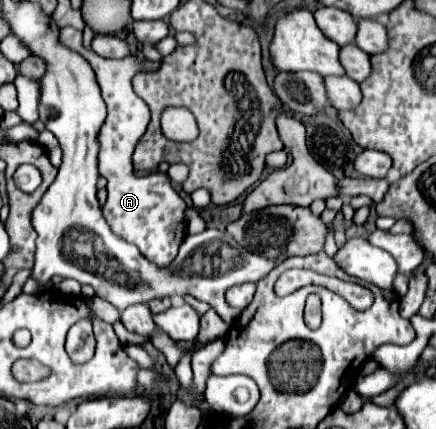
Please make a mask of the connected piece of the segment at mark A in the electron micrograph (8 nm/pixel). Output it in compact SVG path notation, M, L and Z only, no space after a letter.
M66 26L60 30L60 40L68 44L68 48L80 52L94 68L98 84L102 88L102 98L106 102L106 120L100 128L100 156L98 156L98 172L108 180L108 200L104 204L104 218L112 232L122 240L134 244L144 258L152 260L156 266L168 266L184 242L186 230L182 224L186 202L174 190L170 178L162 172L150 172L146 176L138 176L132 168L132 152L146 132L150 110L148 104L132 90L132 76L140 70L158 68L160 62L138 60L136 56L126 56L124 60L104 60L96 52L90 52L82 46L82 32Z

